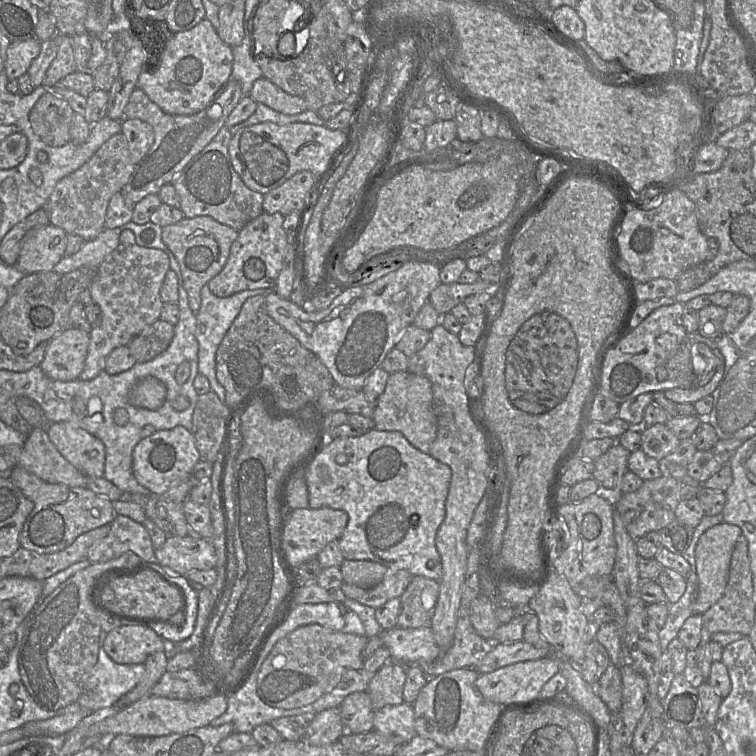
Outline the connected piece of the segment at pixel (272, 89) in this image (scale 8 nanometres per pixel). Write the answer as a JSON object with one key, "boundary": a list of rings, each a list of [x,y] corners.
{"boundary":[[[264,76],[253,83],[249,96],[282,114],[295,115],[307,111],[302,98],[286,93]]]}

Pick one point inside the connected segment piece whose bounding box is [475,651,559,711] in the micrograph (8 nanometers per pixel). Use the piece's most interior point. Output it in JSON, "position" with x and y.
{"position":[517,684]}

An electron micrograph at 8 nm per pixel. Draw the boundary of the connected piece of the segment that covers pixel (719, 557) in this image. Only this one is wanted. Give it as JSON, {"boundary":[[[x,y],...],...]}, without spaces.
{"boundary":[[[722,522],[708,528],[699,538],[695,548],[697,587],[692,594],[691,610],[693,614],[703,614],[724,594],[727,586],[731,556],[741,529],[734,524]]]}

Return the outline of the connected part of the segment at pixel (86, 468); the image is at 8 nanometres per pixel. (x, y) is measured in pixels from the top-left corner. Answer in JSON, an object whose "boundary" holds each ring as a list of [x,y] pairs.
{"boundary":[[[70,422],[49,423],[46,433],[58,452],[80,472],[103,477],[106,453],[99,438]]]}

